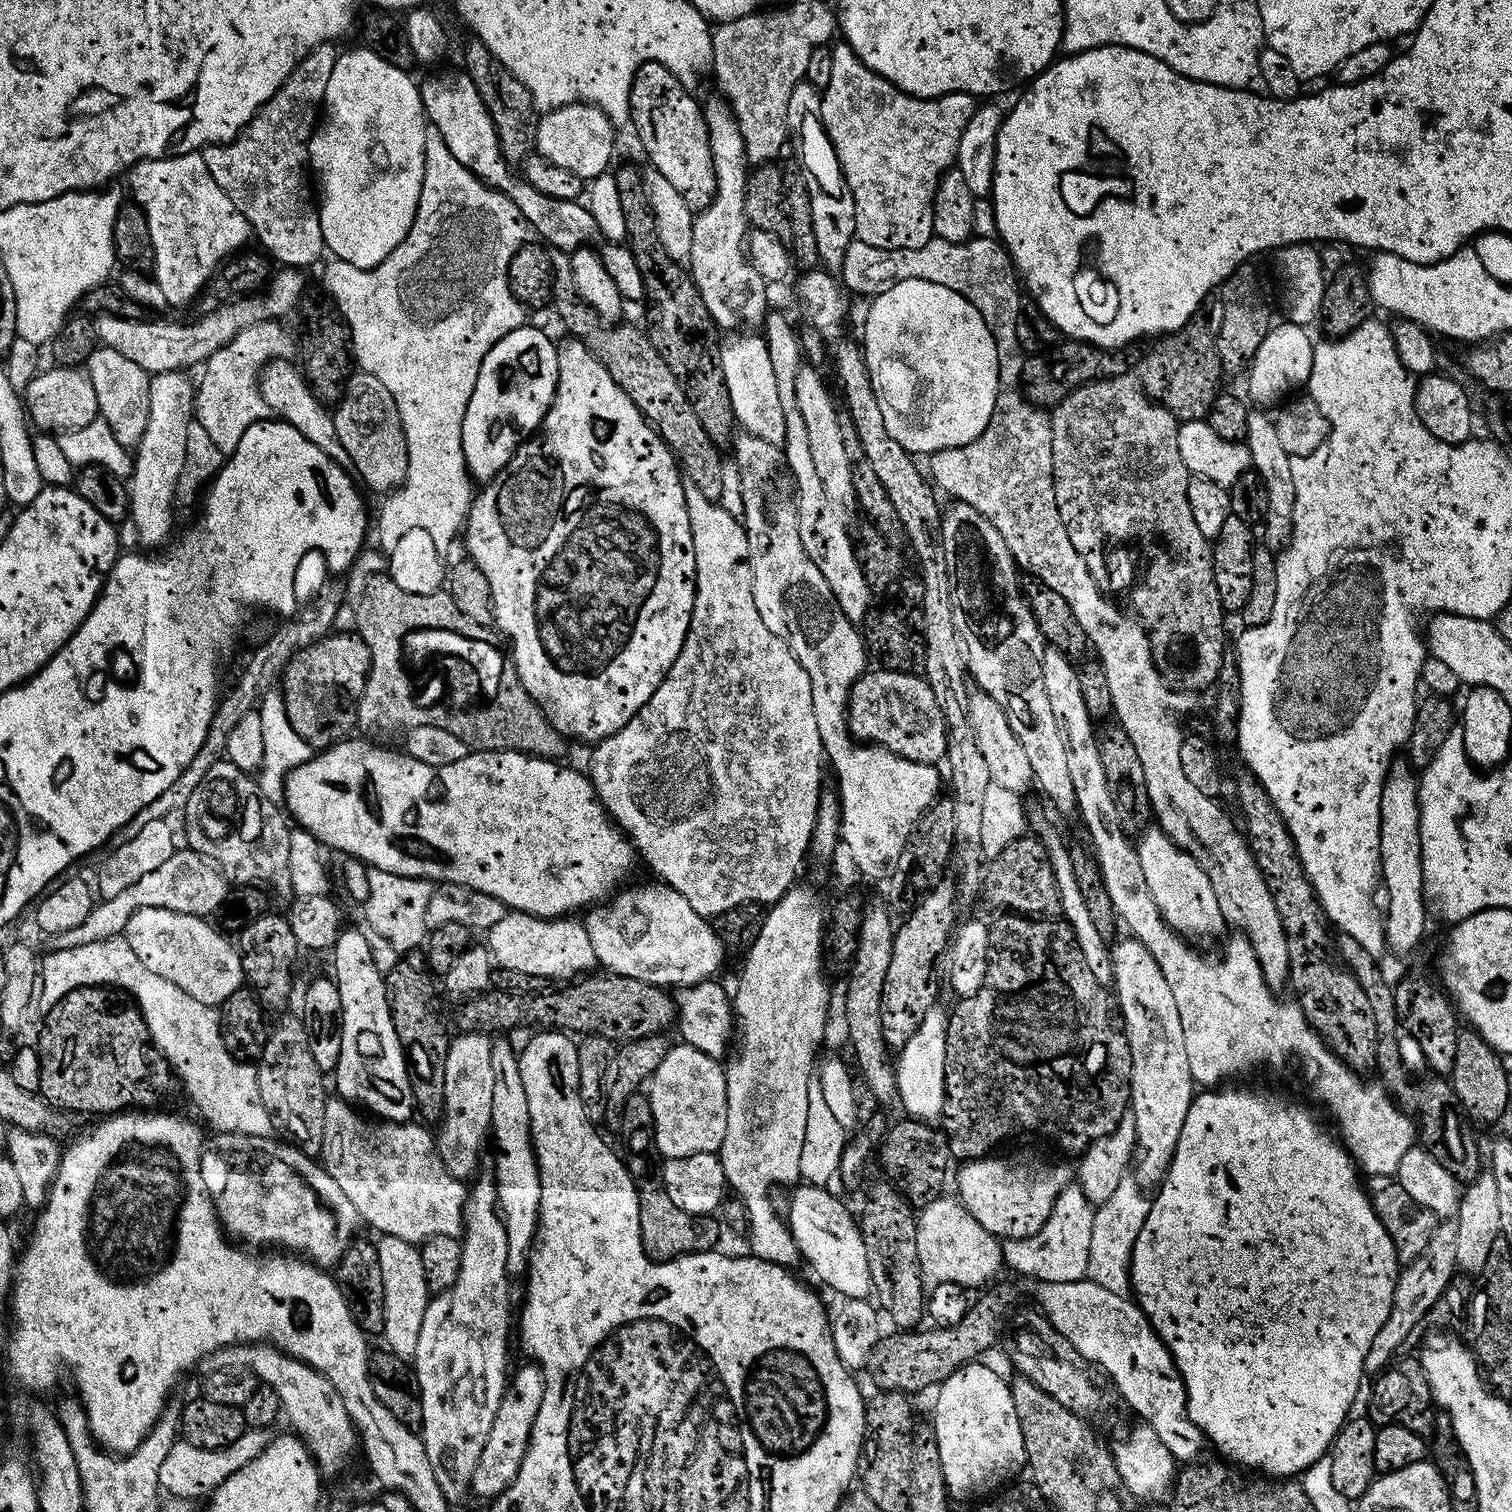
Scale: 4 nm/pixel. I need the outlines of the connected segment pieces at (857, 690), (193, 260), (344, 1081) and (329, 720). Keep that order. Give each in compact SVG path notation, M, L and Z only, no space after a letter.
M877 667L876 672L865 671L854 682L848 695L848 731L857 741L867 742L898 754L919 764L939 765L948 754L948 724L923 675L914 672L895 672L889 668Z
M188 152L184 156L164 156L160 160L140 160L133 168L128 169L126 181L132 187L131 199L144 211L149 224L150 242L152 243L153 266L151 271L162 286L169 306L188 304L204 288L208 279L217 275L218 269L229 258L235 257L240 248L254 233L246 222L242 210L230 202L226 190L210 178L206 162L200 152Z
M345 927L340 937L330 949L332 970L338 986L338 998L342 998L342 1054L334 1069L336 1088L339 1098L361 1109L369 1108L373 1117L381 1121L402 1123L411 1121L414 1116L412 1087L408 1081L408 1071L404 1061L404 1051L398 1042L394 1022L390 1018L390 1006L386 998L386 986L382 968L376 965L372 957L372 944L356 928Z
M333 631L294 652L282 675L286 718L312 750L330 748L353 735L356 707L366 686L367 665L366 642L351 631Z

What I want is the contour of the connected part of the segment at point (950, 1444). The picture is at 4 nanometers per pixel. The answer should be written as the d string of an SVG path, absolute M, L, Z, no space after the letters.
M984 1362L964 1365L939 1385L935 1393L936 1413L930 1417L938 1442L938 1458L942 1460L942 1474L952 1498L972 1496L987 1480L1003 1472L1012 1476L1026 1464L1024 1439L1009 1381L980 1363Z

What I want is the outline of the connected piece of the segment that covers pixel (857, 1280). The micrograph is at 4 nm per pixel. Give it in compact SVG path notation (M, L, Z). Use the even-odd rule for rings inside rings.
M797 1185L788 1202L786 1223L815 1276L839 1297L867 1299L870 1294L869 1262L859 1223L847 1206L821 1185Z

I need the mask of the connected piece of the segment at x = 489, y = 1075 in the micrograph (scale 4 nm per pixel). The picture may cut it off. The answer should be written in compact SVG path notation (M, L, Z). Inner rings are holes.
M465 1032L457 1037L457 1040L455 1037L448 1045L444 1115L438 1124L440 1133L437 1131L434 1137L437 1154L449 1174L457 1178L468 1178L477 1171L480 1147L483 1146L484 1136L486 1140L492 1126L494 1102L494 1070L490 1059L492 1040L483 1032Z

